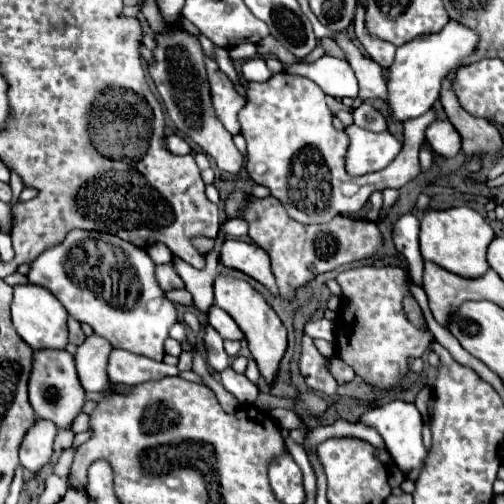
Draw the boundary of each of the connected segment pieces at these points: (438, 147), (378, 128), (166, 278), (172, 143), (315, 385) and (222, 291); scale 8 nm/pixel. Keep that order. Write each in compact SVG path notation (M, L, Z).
M436 120L428 132L426 132L426 138L428 142L432 144L432 148L446 156L446 158L452 158L456 156L460 150L462 150L462 138L458 134L458 130L448 122L448 120Z
M362 102L356 110L354 110L354 122L360 126L360 128L366 128L366 130L374 130L374 132L386 132L388 130L388 124L386 124L386 118L382 112L378 112L374 106Z
M172 264L156 266L156 278L158 278L158 284L162 286L164 292L168 292L168 290L176 290L176 288L184 288L182 278L176 274L176 270L174 270Z
M178 134L168 136L168 138L166 138L166 144L168 144L168 150L170 150L172 154L190 154L190 152L192 152L190 144L188 144L182 136L178 136Z
M309 336L302 337L302 354L300 354L300 374L304 378L304 382L318 392L324 392L326 396L334 398L336 396L336 388L338 382L334 380L326 358L318 352L318 348L314 346L314 340Z
M216 276L216 280L214 280L214 302L222 310L226 310L232 316L232 320L240 326L240 330L244 332L244 336L248 340L248 348L250 348L252 358L256 360L262 376L270 384L276 378L278 364L280 364L284 350L286 350L286 344L288 344L286 328L282 326L276 312L270 308L270 304L264 300L264 296L260 292L256 292L248 282L234 278L234 276Z

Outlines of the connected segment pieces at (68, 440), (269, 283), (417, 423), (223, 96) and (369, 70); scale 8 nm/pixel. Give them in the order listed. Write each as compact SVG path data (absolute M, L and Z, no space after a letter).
M58 430L56 440L54 440L54 450L62 452L62 450L70 448L72 442L74 442L74 432L72 430Z
M224 240L220 260L226 266L242 270L244 274L262 282L266 288L270 288L270 292L274 292L274 294L278 292L276 280L270 270L268 254L260 246L250 244L250 242L242 242L242 240Z
M392 400L392 402L384 404L384 406L368 410L366 414L360 416L358 422L362 422L362 424L372 426L372 428L378 430L378 434L384 438L384 442L388 446L388 452L390 452L392 460L404 472L406 478L414 480L414 478L420 476L428 452L426 452L426 448L422 444L422 426L424 426L424 420L422 420L422 414L418 412L418 408L412 402Z
M204 54L206 62L206 72L208 72L208 82L210 82L210 94L212 94L212 108L216 112L216 118L224 124L224 128L230 134L240 132L240 122L238 122L238 112L246 106L246 98L242 98L230 78L218 68L216 60Z
M336 32L334 42L344 50L348 64L356 72L358 84L360 84L360 98L380 98L384 94L384 78L382 78L382 66L374 62L370 56L364 56L362 50L348 38L346 32Z

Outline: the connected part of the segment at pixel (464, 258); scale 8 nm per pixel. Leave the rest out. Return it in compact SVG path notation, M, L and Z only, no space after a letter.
M462 206L450 210L428 210L420 226L420 252L424 260L458 274L462 278L480 278L490 268L486 260L488 244L494 240L490 224L472 208Z

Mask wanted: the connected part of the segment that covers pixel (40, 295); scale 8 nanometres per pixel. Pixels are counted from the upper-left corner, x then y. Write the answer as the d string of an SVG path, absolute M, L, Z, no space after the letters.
M24 284L14 288L14 302L12 302L12 322L20 338L34 350L64 350L68 344L68 312L66 308L42 286Z

